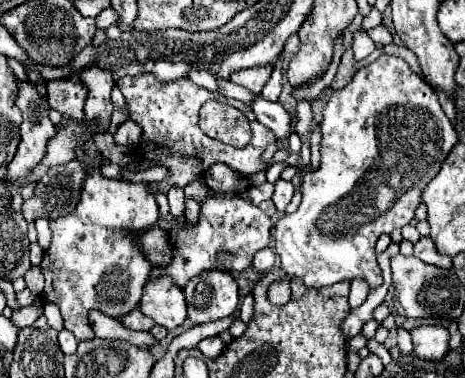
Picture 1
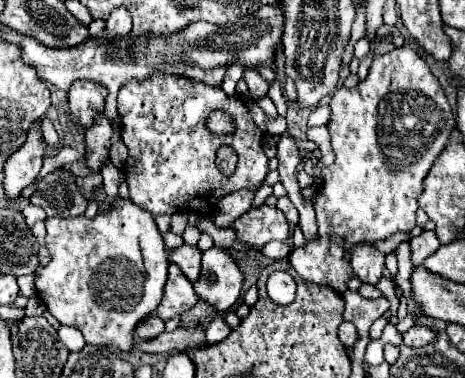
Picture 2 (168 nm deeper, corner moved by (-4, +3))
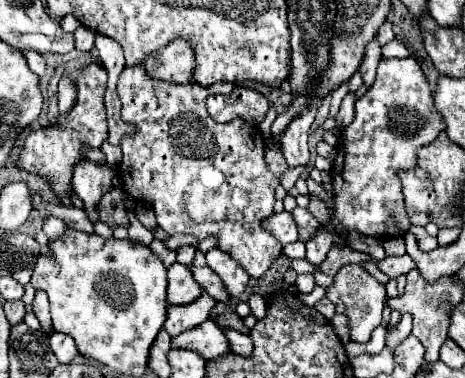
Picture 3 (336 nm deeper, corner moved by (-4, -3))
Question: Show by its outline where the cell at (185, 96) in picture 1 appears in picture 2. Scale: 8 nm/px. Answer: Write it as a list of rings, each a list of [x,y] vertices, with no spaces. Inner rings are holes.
[[[154,73],[148,81],[128,81],[122,85],[118,93],[118,113],[122,117],[122,141],[128,147],[128,161],[124,163],[124,175],[130,189],[130,199],[150,211],[152,215],[172,215],[178,211],[192,211],[200,215],[210,215],[218,201],[234,191],[240,189],[254,189],[260,187],[266,173],[268,173],[268,159],[262,149],[264,133],[260,127],[252,121],[248,107],[238,97],[228,97],[222,89],[208,87],[204,83],[188,81],[184,77],[172,77],[166,73]],[[212,111],[224,111],[228,117],[232,117],[236,129],[230,135],[216,135],[210,133],[206,127],[208,113]],[[222,145],[234,147],[238,155],[236,171],[226,177],[216,167],[216,151]]]

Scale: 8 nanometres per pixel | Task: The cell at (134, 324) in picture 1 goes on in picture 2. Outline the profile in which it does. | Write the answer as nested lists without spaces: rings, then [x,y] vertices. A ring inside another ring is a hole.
[[[148,317],[144,319],[138,329],[136,329],[136,341],[148,341],[158,337],[164,331],[164,321],[160,321],[160,317]]]

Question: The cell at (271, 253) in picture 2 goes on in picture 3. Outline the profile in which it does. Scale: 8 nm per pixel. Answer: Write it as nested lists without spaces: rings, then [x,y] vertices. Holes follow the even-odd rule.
[[[294,241],[292,245],[284,245],[282,247],[282,253],[286,257],[290,257],[290,259],[302,259],[304,257],[304,251],[306,251],[306,247],[304,247],[302,241]]]

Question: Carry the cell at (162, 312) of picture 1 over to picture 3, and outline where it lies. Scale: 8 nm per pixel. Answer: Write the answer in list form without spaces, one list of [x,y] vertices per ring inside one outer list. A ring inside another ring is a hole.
[[[174,263],[168,267],[168,305],[188,305],[200,295],[200,285],[192,279],[186,265]]]

